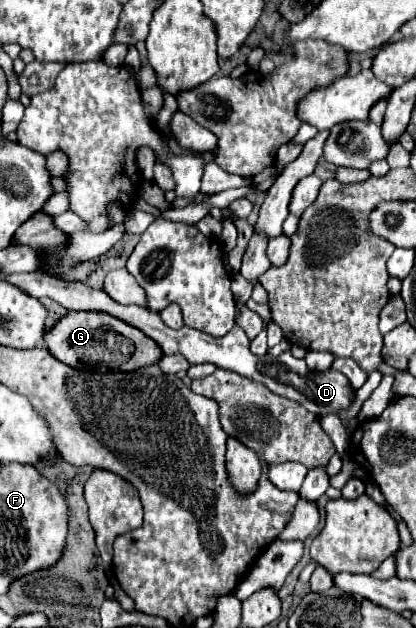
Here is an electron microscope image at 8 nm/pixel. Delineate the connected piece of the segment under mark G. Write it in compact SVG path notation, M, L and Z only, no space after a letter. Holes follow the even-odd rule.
M77 311L63 315L45 333L45 343L51 355L61 363L75 369L95 369L95 371L135 371L145 365L153 365L163 355L159 345L153 343L139 329L97 311ZM131 347L131 349L129 349Z

